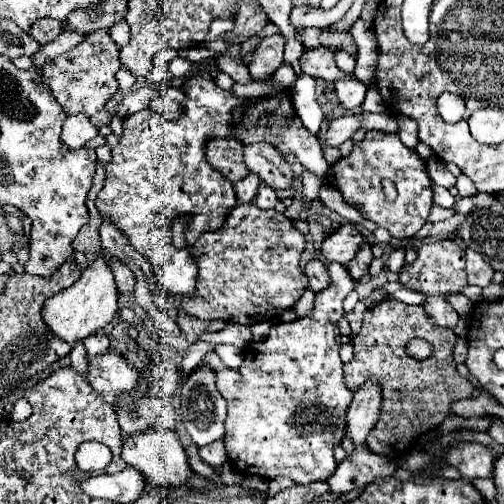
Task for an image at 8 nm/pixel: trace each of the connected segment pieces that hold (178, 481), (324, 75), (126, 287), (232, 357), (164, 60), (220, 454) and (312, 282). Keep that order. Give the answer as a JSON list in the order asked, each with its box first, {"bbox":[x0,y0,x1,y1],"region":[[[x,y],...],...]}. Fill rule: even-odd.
[{"bbox":[121,427,193,493],"region":[[[151,427],[151,431],[143,431],[141,435],[131,435],[131,439],[127,439],[123,443],[121,457],[127,461],[127,465],[139,469],[145,475],[147,485],[151,489],[163,487],[163,485],[173,485],[175,489],[171,493],[175,493],[193,475],[193,469],[189,467],[189,459],[185,455],[183,443],[179,441],[177,433],[167,431],[167,427]]]},{"bbox":[299,47,345,81],"region":[[[319,47],[319,49],[307,49],[301,59],[299,59],[301,69],[315,77],[315,79],[323,79],[323,81],[335,81],[345,77],[345,73],[341,69],[335,67],[333,63],[333,49],[327,47]]]},{"bbox":[107,255,133,293],"region":[[[107,255],[109,261],[111,261],[111,267],[115,271],[115,279],[117,279],[117,285],[119,285],[119,291],[121,293],[133,293],[133,273],[127,265],[123,265],[119,259],[115,259],[113,255]]]},{"bbox":[215,345,243,367],"region":[[[217,345],[215,353],[221,357],[221,361],[229,367],[239,367],[239,363],[243,361],[243,353],[239,347],[235,345]]]},{"bbox":[147,49,177,83],"region":[[[165,49],[165,51],[159,51],[155,57],[153,57],[153,71],[147,75],[147,83],[163,83],[167,79],[171,79],[171,73],[169,73],[169,63],[171,59],[177,57],[177,51],[175,49]]]},{"bbox":[199,441,227,467],"region":[[[217,441],[213,445],[207,447],[199,447],[199,457],[203,463],[211,465],[211,467],[219,467],[227,461],[227,453],[225,453],[225,445],[223,441]]]},{"bbox":[305,261,331,295],"region":[[[311,261],[311,263],[307,263],[305,275],[309,277],[309,289],[311,289],[315,295],[317,295],[319,291],[323,291],[323,289],[329,287],[331,277],[327,275],[327,267],[325,267],[321,261]]]}]

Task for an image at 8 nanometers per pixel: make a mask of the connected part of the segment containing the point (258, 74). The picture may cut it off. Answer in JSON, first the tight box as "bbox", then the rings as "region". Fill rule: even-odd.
{"bbox":[249,33,285,81],"region":[[[281,33],[265,37],[253,53],[253,63],[249,65],[251,77],[255,81],[261,81],[263,77],[277,71],[277,67],[283,63],[283,49],[285,49],[285,37]]]}

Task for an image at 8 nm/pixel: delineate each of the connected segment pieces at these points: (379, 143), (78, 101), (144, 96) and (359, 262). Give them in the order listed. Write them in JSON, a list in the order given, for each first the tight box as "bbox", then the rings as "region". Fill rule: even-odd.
[{"bbox":[325,131,433,239],"region":[[[367,131],[365,139],[355,143],[349,157],[339,159],[331,165],[325,183],[337,187],[343,199],[355,207],[365,219],[385,227],[395,239],[407,239],[415,235],[427,221],[429,209],[433,205],[431,179],[425,169],[425,161],[411,149],[407,149],[397,133]],[[389,179],[395,185],[397,197],[387,199],[383,193],[383,181]]]},{"bbox":[43,29,121,117],"region":[[[101,29],[87,35],[87,39],[75,49],[53,59],[53,63],[45,63],[43,79],[51,87],[57,103],[63,107],[67,115],[85,113],[87,117],[93,117],[97,111],[105,107],[105,103],[119,89],[117,79],[115,79],[115,71],[119,69],[119,65],[121,65],[119,47],[109,37],[109,31]]]},{"bbox":[115,87,159,117],"region":[[[143,87],[143,89],[137,89],[137,91],[131,91],[129,95],[125,95],[117,109],[115,109],[115,115],[117,117],[127,117],[127,115],[133,115],[141,109],[147,109],[149,103],[159,97],[159,91],[155,87]]]},{"bbox":[345,245,373,281],"region":[[[367,245],[367,247],[363,247],[363,249],[357,253],[357,257],[355,257],[351,263],[345,265],[345,269],[347,269],[347,273],[351,275],[353,281],[359,281],[363,275],[369,273],[371,261],[373,261],[373,253],[371,253],[371,247]]]}]

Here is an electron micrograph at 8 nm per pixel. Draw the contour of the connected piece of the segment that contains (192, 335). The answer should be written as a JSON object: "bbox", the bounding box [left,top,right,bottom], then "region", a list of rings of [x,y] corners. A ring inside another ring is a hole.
{"bbox":[177,313,227,343],"region":[[[179,313],[179,315],[177,315],[177,325],[179,325],[181,333],[187,337],[187,341],[189,341],[189,343],[195,343],[201,333],[221,331],[221,329],[225,329],[227,323],[223,323],[223,321],[201,321],[201,319],[189,317],[189,315],[185,315],[185,313]]]}

